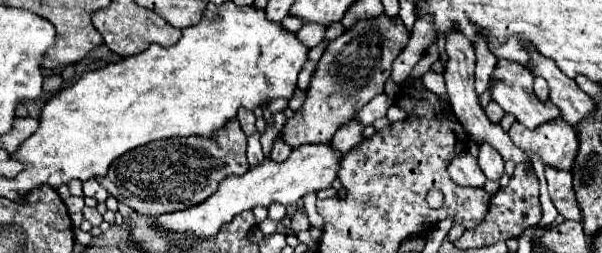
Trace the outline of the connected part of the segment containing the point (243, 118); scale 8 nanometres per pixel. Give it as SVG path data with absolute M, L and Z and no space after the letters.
M238 110L238 116L236 116L236 118L240 120L240 126L242 126L242 130L246 132L246 136L250 136L250 134L256 130L256 126L254 126L256 116L254 116L252 110Z

